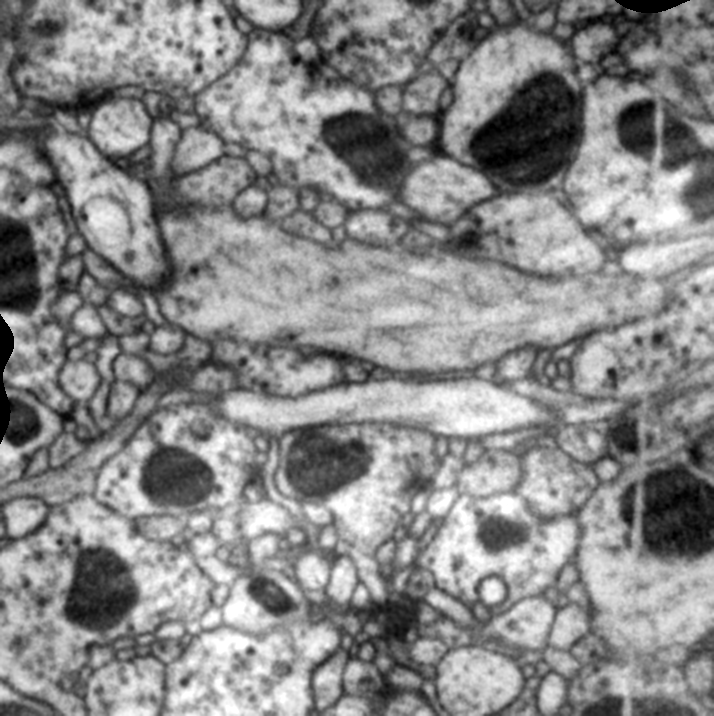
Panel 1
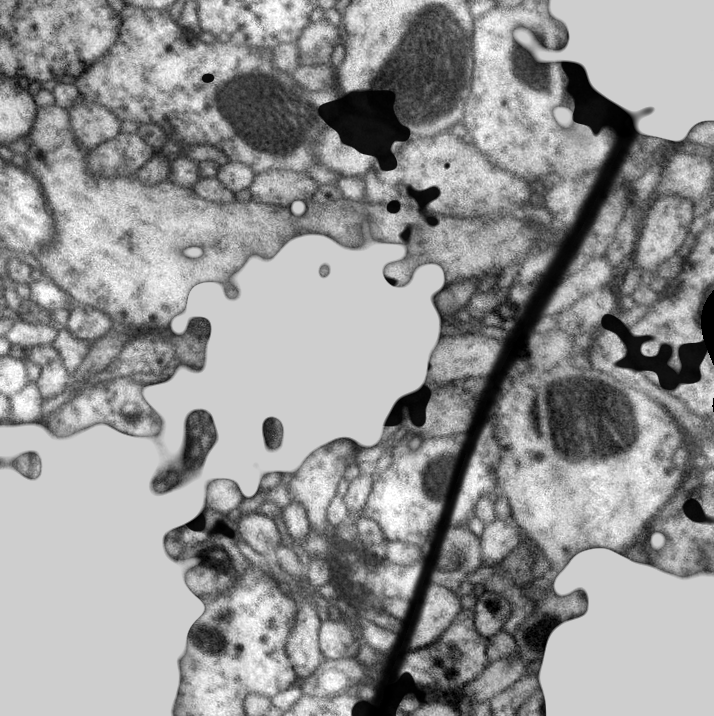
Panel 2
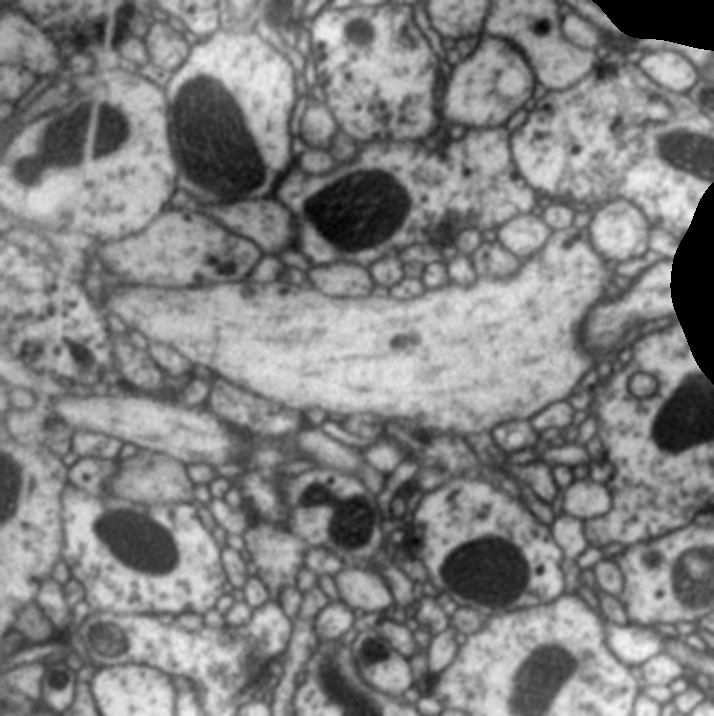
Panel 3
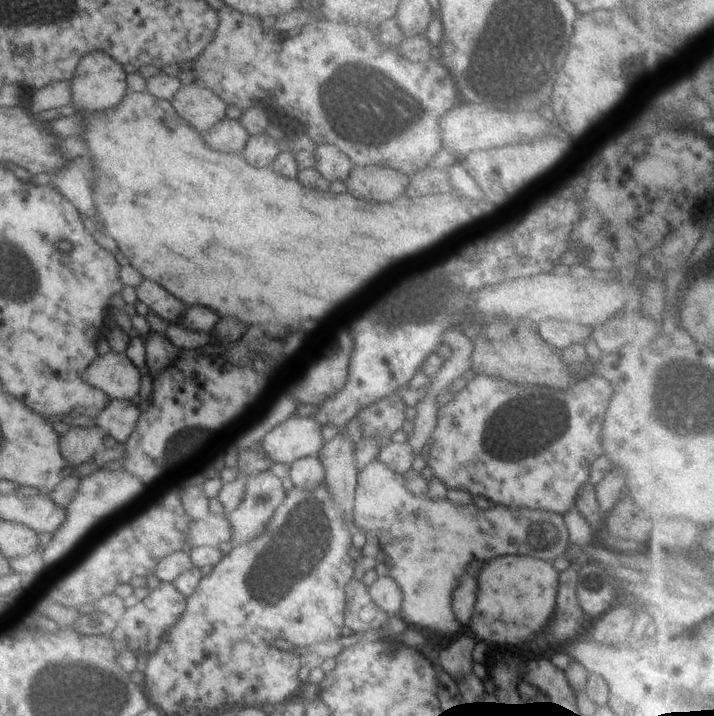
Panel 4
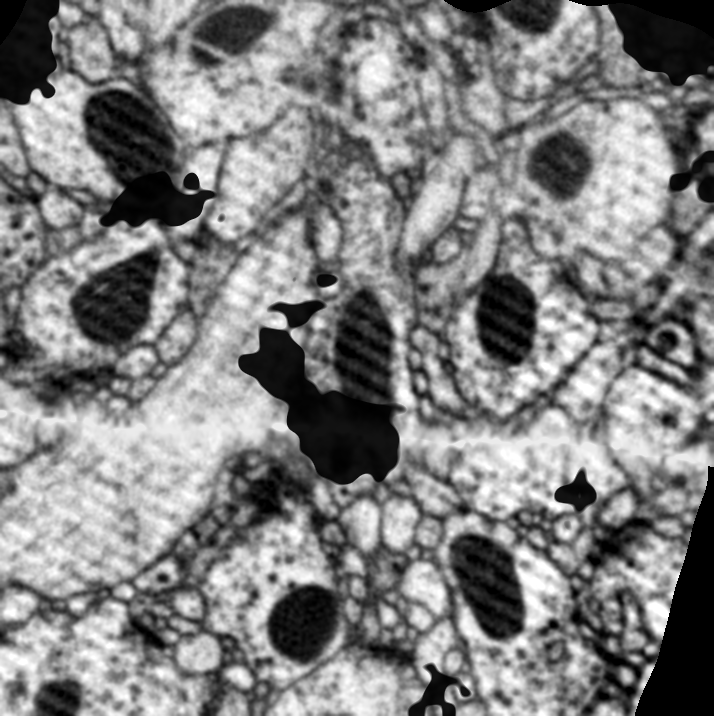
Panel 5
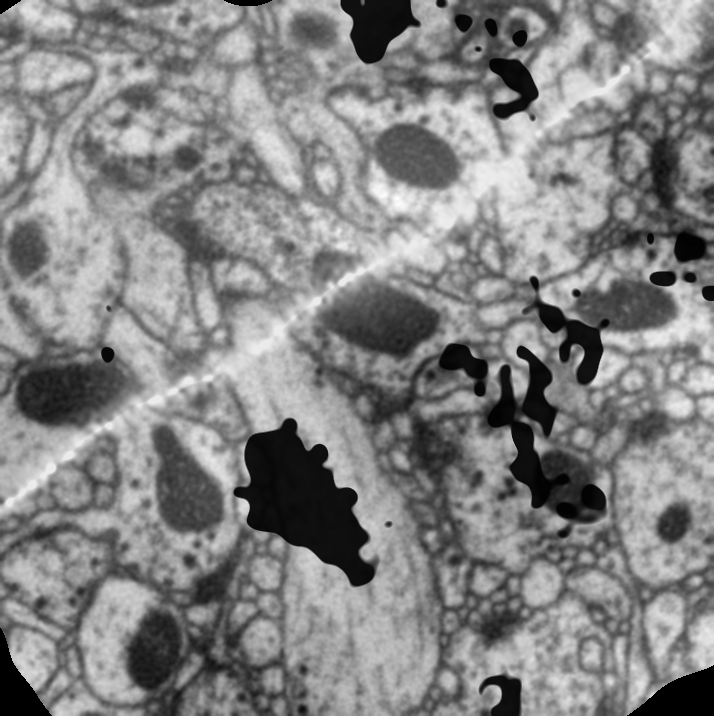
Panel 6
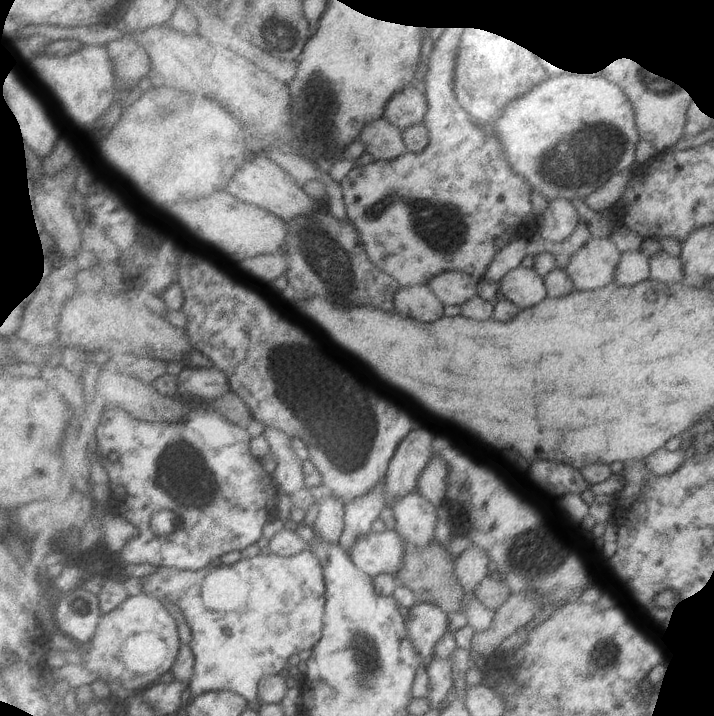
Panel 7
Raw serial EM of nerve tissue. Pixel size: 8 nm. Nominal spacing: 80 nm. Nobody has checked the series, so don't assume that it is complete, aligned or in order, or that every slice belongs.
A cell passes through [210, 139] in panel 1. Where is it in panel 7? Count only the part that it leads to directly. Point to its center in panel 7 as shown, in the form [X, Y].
[597, 265]

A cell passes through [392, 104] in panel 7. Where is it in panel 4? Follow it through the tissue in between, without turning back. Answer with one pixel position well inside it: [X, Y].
[412, 15]

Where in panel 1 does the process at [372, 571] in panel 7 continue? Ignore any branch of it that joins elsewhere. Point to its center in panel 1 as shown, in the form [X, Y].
[257, 518]

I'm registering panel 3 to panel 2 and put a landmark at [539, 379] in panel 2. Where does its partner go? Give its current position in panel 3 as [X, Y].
[29, 454]

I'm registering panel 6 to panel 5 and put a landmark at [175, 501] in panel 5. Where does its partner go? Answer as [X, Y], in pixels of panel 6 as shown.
[400, 533]

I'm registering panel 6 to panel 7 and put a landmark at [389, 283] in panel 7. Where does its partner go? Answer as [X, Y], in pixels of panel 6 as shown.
[230, 438]

